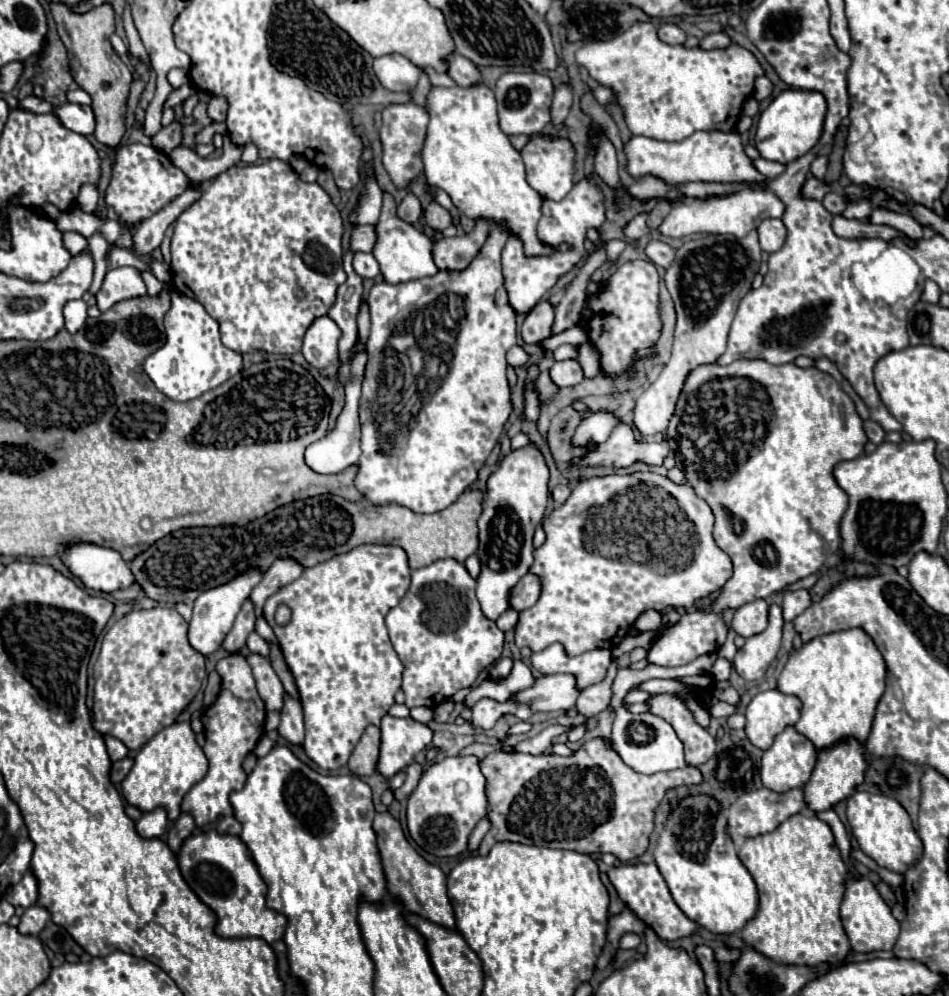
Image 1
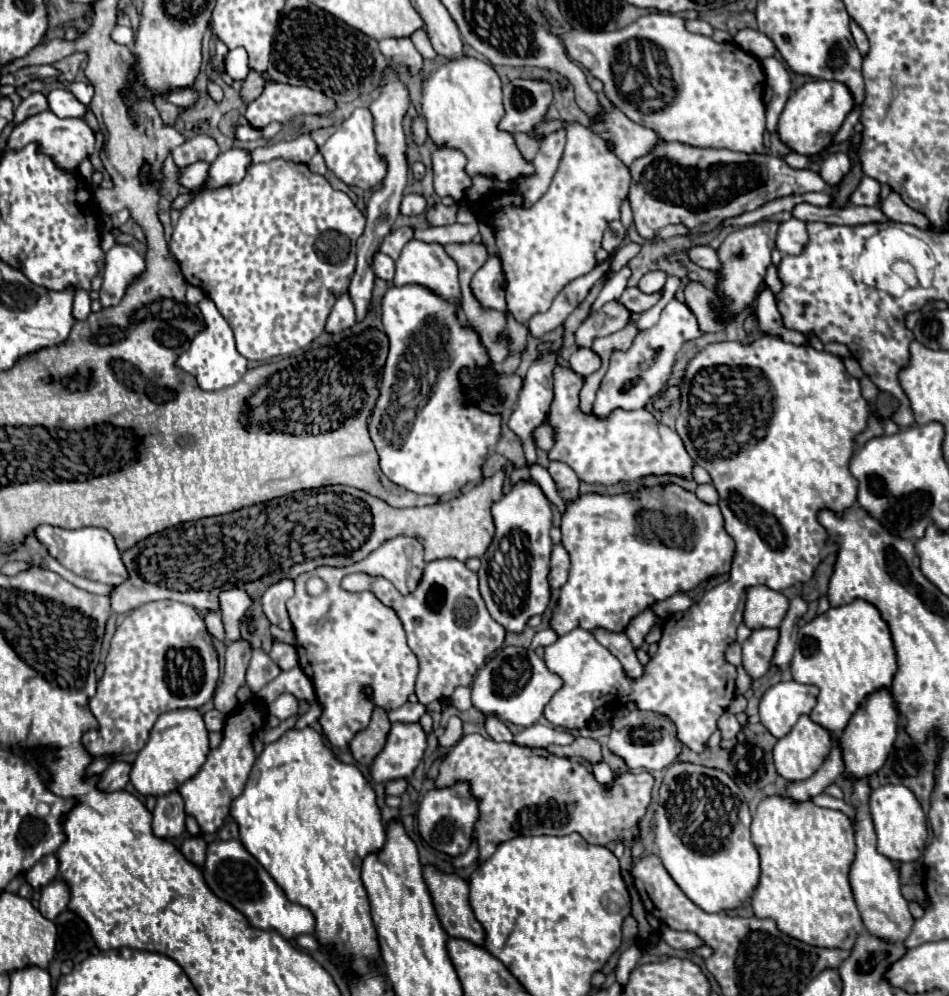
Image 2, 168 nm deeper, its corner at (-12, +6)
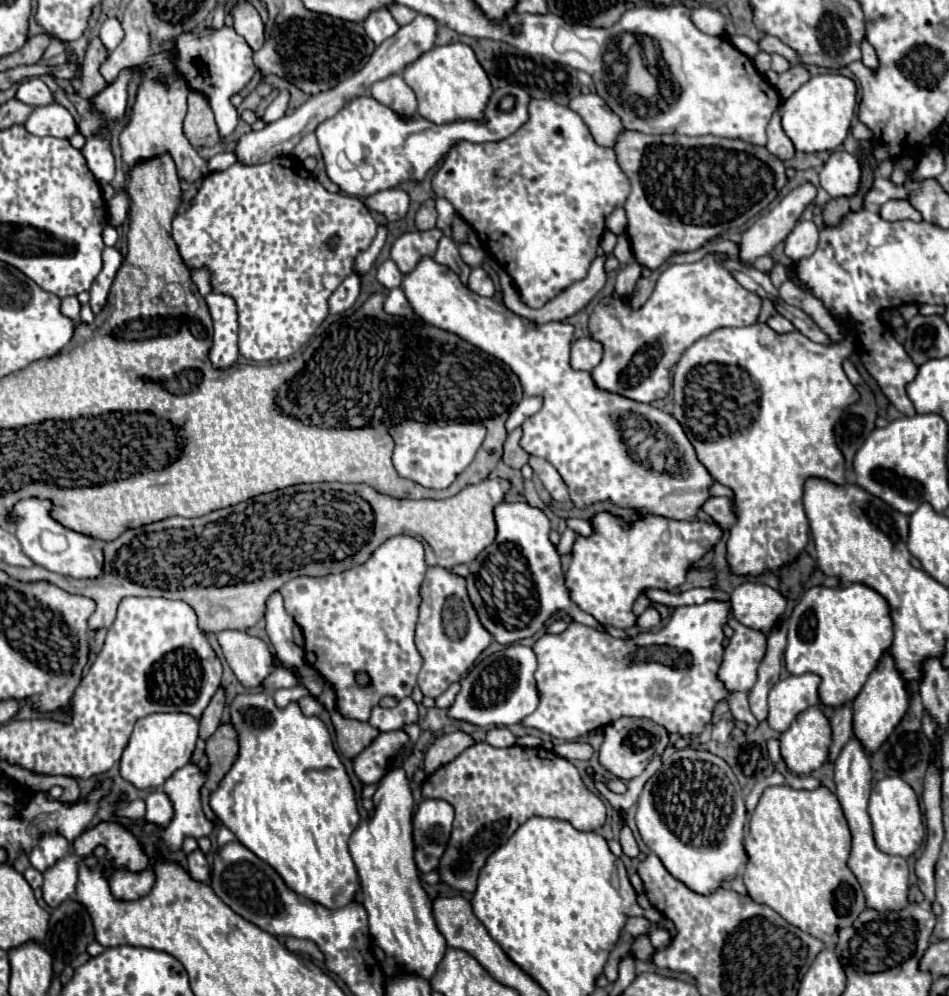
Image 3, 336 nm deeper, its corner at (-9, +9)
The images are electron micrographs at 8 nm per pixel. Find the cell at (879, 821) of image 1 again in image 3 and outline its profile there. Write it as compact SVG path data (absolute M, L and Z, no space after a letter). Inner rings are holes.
M883 778L875 784L871 798L869 798L869 816L873 822L875 842L881 852L895 854L901 858L909 858L917 852L925 838L925 826L923 816L919 810L919 800L913 792L913 788L907 782L901 782L901 778Z

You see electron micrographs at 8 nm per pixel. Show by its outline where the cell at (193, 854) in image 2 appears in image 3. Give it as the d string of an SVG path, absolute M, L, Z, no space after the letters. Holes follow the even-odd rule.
M195 850L193 854L189 854L189 874L197 882L209 882L211 868L209 868L209 862L201 850Z

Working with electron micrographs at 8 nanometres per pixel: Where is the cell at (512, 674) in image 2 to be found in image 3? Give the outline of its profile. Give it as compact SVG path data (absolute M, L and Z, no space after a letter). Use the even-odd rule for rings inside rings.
M511 644L501 652L481 660L459 684L461 690L449 706L447 716L451 720L463 720L481 728L487 726L511 726L521 722L527 714L537 708L539 696L535 688L535 654L529 646Z

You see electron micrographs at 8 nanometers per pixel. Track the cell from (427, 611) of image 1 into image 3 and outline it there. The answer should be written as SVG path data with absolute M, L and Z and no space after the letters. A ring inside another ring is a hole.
M439 566L429 568L421 586L421 598L423 604L415 632L415 644L423 656L419 688L423 696L437 698L449 688L449 684L465 678L465 672L471 668L475 658L491 644L491 634L481 626L475 614L475 608L467 596L465 578L451 574L451 570Z

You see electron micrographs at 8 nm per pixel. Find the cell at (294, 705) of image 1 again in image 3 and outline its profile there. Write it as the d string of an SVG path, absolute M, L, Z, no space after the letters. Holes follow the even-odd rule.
M277 668L269 678L265 678L263 688L269 690L269 692L275 692L275 690L279 690L279 688L293 688L293 686L297 686L297 684L299 684L299 682L297 682L297 678L295 678L293 672L289 672L289 670L285 670L285 668Z

